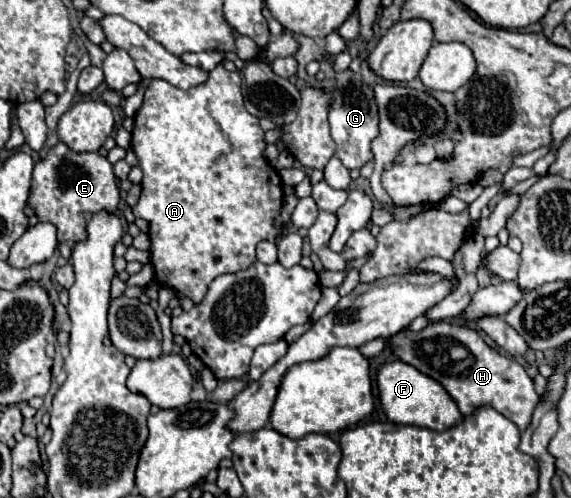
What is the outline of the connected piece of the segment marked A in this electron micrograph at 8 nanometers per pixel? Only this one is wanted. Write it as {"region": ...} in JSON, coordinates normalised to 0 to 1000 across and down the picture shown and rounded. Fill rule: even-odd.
{"region":[[[384,129],[366,145],[359,169],[331,181],[299,173],[289,161],[268,161],[254,181],[250,213],[236,229],[229,273],[229,297],[250,341],[250,386],[233,414],[233,430],[264,450],[271,566],[349,610],[380,554],[433,542],[450,522],[447,494],[461,482],[482,486],[499,462],[482,454],[496,422],[496,361],[461,313],[468,293],[464,265],[454,253],[454,237],[429,221],[419,145],[398,145]]]}

